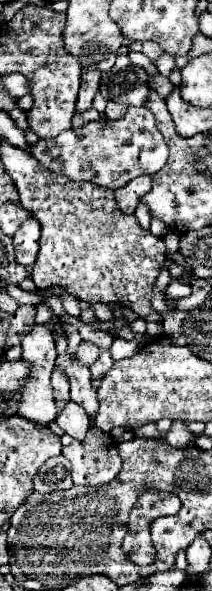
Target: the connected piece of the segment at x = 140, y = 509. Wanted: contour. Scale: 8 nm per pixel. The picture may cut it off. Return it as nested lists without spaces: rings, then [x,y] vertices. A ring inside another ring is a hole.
[[[148,490],[136,500],[134,508],[130,510],[130,524],[138,524],[140,528],[148,530],[154,518],[178,514],[180,508],[182,502],[176,494],[162,492],[162,490]]]

